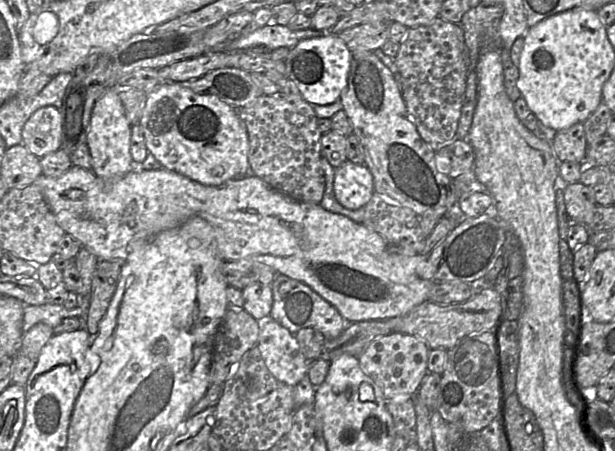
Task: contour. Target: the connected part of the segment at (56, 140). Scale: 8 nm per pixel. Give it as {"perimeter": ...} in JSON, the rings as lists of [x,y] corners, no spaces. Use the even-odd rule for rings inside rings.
{"perimeter":[[[45,106],[36,110],[24,124],[21,144],[38,158],[61,149],[62,114],[60,109]]]}

